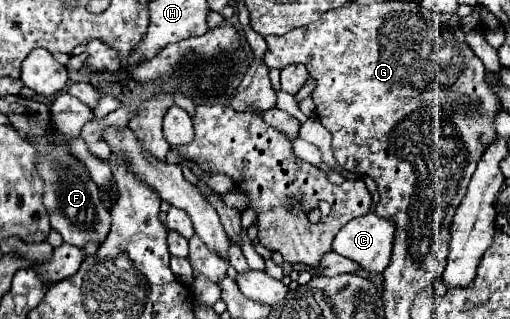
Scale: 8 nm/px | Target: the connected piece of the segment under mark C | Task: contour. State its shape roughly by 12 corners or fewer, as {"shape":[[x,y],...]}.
{"shape":[[367,213],[343,225],[333,251],[379,275],[393,221]]}

